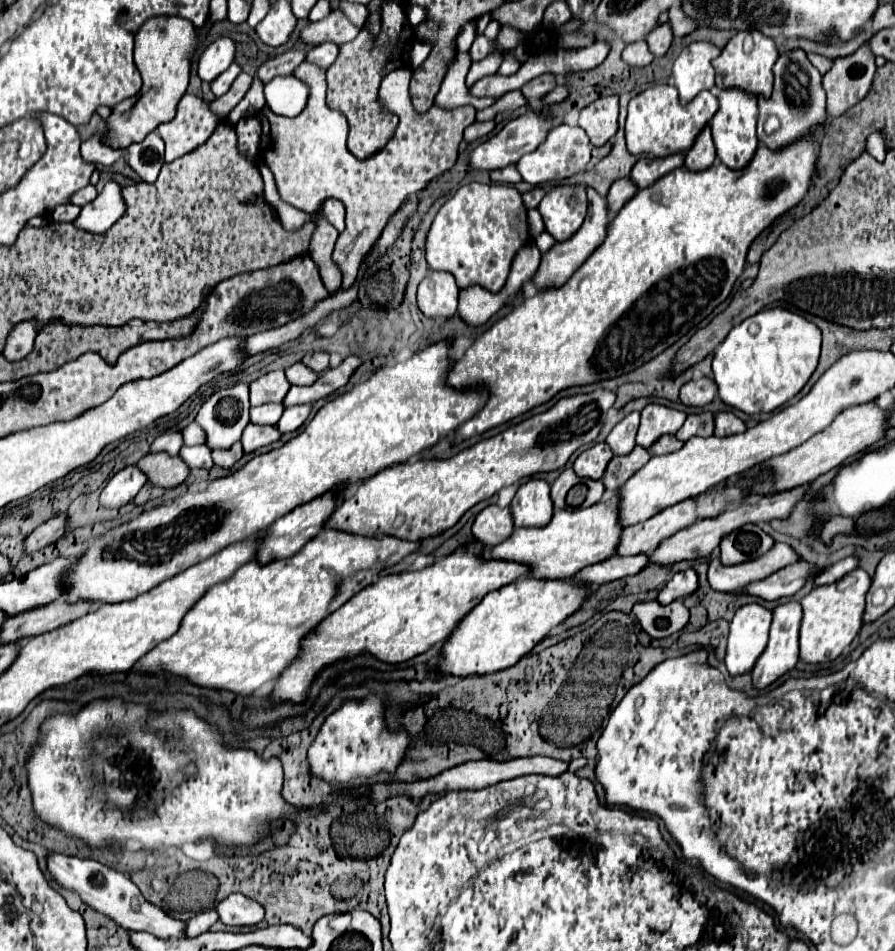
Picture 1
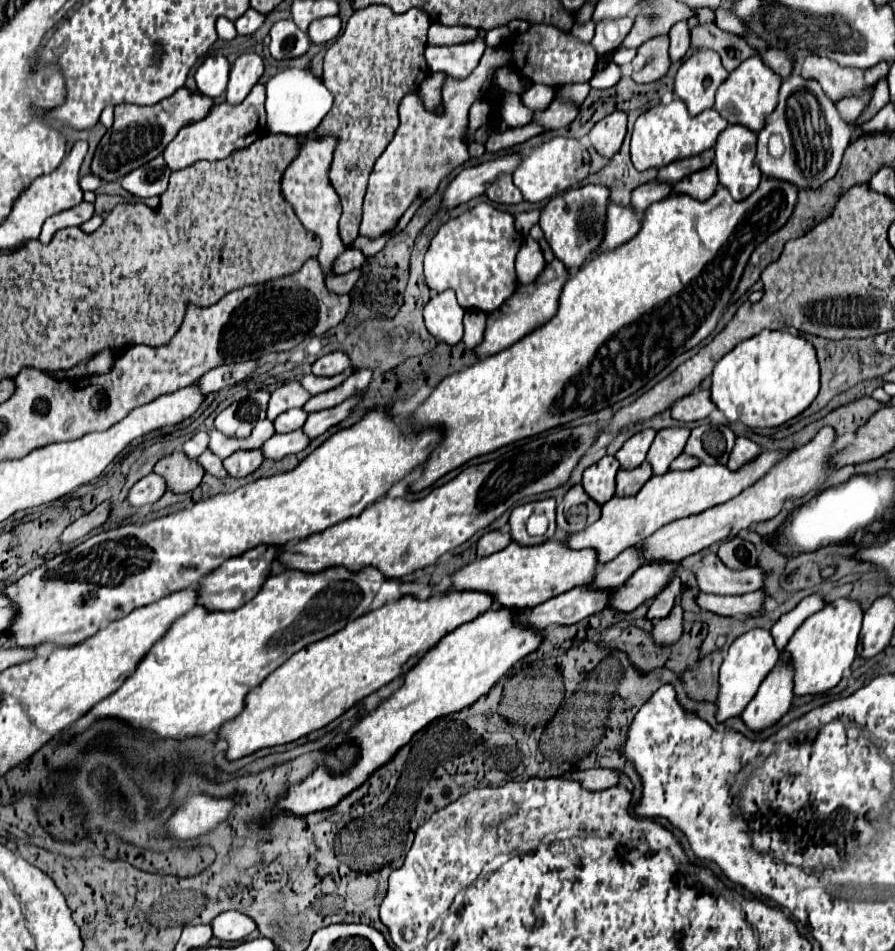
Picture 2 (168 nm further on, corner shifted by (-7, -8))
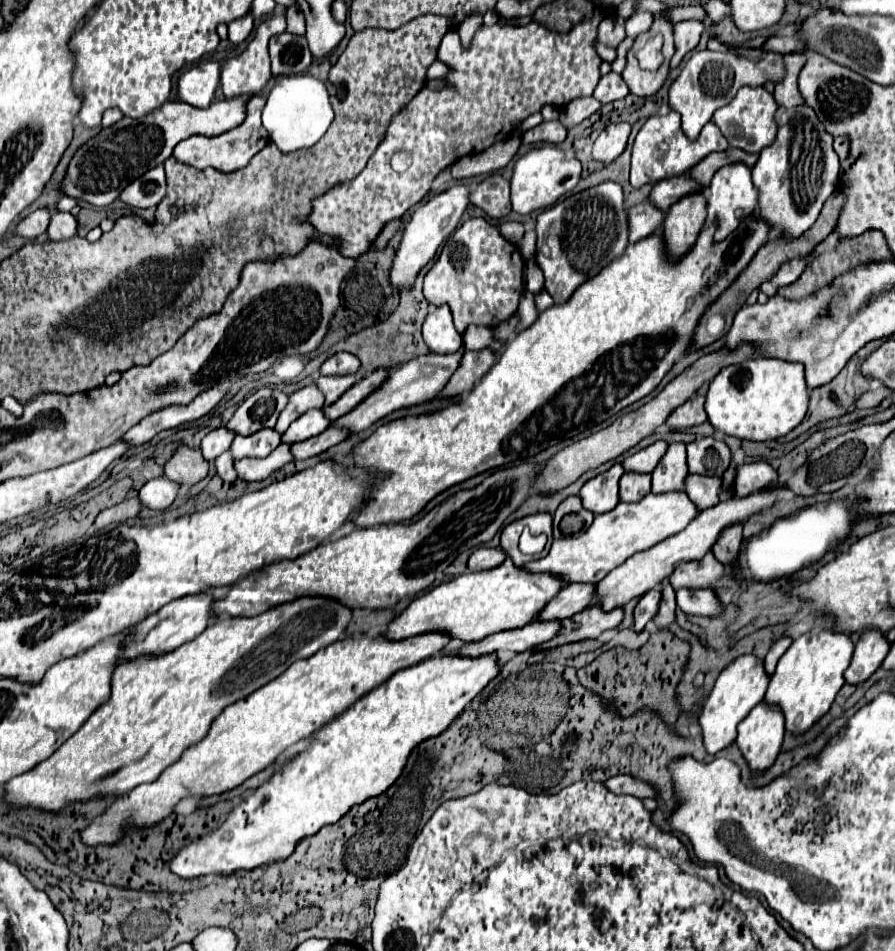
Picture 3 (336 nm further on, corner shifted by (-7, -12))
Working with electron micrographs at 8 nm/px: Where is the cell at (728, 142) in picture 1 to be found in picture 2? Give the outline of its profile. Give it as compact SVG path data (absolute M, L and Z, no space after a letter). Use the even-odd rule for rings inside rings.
M728 125L716 143L718 183L730 191L734 201L742 201L756 191L762 175L754 165L756 133L742 125Z

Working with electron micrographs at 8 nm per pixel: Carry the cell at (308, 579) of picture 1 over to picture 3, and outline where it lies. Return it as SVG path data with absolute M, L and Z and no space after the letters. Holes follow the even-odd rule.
M304 595L294 601L274 605L254 617L220 617L216 623L208 625L204 633L174 651L140 655L134 661L118 665L112 675L112 697L102 703L48 759L8 781L4 785L4 799L14 807L34 805L48 811L60 811L70 801L92 799L96 795L124 795L136 785L156 781L160 773L168 765L176 763L188 747L200 743L208 735L212 721L224 711L224 707L248 697L268 681L276 679L294 661L306 659L338 641L350 619L352 607L346 607L338 599Z

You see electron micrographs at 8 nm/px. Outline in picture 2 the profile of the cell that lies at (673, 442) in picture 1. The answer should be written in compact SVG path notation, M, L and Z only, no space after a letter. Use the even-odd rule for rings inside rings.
M682 453L680 457L674 459L674 463L670 465L670 469L680 469L680 471L688 471L688 469L694 469L700 461L696 457L690 457L686 453Z

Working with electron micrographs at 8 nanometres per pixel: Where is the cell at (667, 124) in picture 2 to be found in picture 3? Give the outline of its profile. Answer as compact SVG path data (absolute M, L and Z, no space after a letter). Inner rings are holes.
M670 111L668 115L652 115L638 131L632 147L632 169L630 169L630 183L632 187L642 187L644 183L656 183L662 179L670 179L676 175L686 173L702 161L712 151L726 151L728 141L716 127L716 123L706 123L698 135L698 139L688 139L680 127L680 115Z

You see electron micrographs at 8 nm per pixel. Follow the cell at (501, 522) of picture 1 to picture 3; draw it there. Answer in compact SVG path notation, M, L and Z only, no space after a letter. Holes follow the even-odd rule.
M480 547L480 549L476 549L476 551L470 555L468 567L470 567L470 571L492 569L492 567L500 565L500 563L504 561L504 557L506 557L506 553L504 553L504 549L500 549L500 547L494 547L494 549L490 549L490 547Z

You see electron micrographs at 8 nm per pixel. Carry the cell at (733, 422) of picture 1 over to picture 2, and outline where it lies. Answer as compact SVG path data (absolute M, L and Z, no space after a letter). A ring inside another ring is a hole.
M738 437L736 439L736 445L734 445L734 451L730 455L728 467L730 469L740 469L740 465L746 465L748 461L754 461L760 453L762 453L762 449L754 441L744 439L744 437Z

